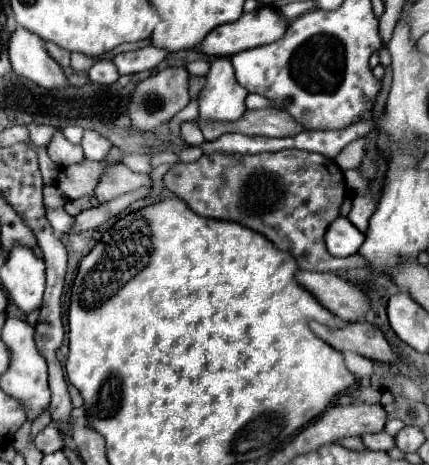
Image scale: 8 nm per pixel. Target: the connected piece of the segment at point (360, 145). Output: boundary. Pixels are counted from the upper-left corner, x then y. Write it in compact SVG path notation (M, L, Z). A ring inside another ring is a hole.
M358 138L358 140L350 142L334 160L342 170L358 168L364 158L364 150L366 150L366 138Z

